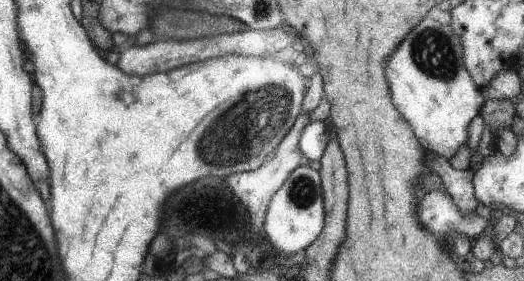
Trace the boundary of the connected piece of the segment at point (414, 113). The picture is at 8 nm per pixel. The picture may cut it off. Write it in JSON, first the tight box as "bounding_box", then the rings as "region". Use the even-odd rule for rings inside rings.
{"bounding_box":[386,18,485,161],"region":[[[422,18],[388,59],[386,79],[392,105],[412,127],[412,133],[424,152],[434,153],[450,161],[458,147],[466,143],[468,123],[479,114],[485,101],[480,89],[466,73],[462,45],[454,35],[452,26],[432,18]]]}

